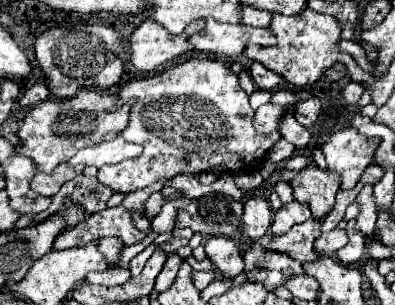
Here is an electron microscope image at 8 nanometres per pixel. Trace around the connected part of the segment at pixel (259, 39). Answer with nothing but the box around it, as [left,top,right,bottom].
[192,18,276,56]

